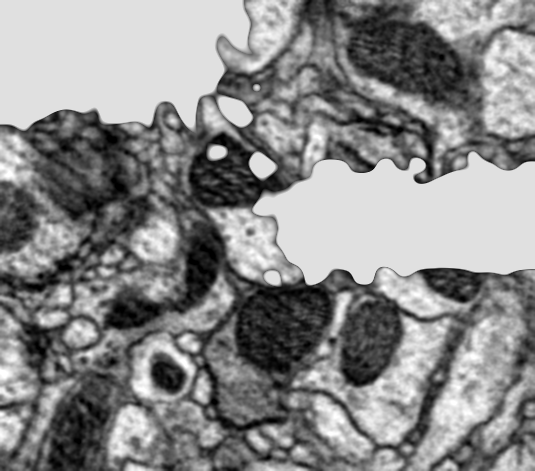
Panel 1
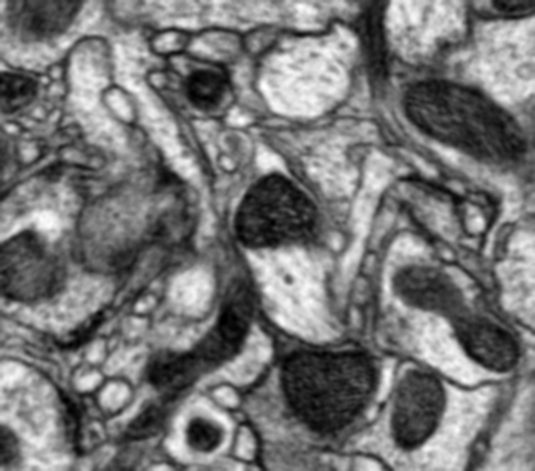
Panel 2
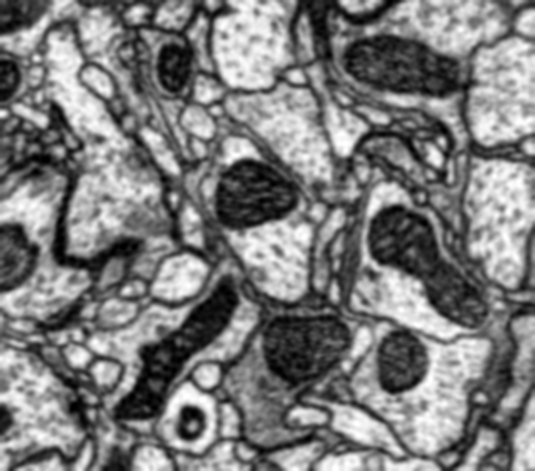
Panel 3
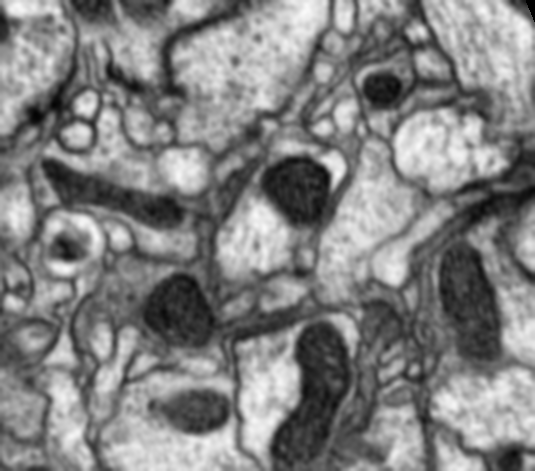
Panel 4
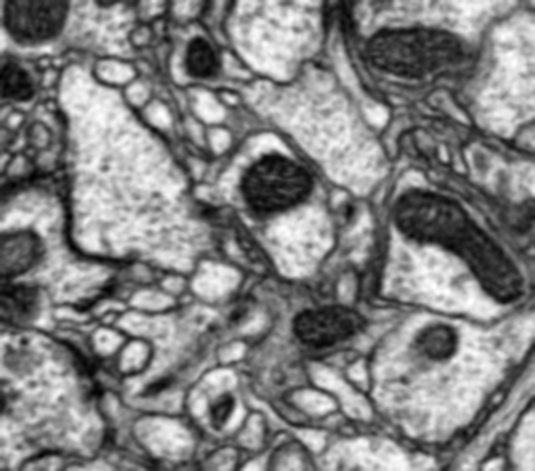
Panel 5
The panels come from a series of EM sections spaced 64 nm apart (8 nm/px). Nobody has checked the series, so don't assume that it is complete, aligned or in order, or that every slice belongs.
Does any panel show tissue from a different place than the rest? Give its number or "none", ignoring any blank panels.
none

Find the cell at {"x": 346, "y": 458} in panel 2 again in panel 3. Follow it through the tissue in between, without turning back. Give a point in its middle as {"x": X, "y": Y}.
{"x": 300, "y": 416}

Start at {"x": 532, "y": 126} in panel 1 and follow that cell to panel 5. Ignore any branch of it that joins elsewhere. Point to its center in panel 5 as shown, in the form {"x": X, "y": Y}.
{"x": 518, "y": 80}

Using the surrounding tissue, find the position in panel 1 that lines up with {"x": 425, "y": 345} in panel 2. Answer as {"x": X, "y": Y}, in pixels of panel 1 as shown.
{"x": 383, "y": 278}

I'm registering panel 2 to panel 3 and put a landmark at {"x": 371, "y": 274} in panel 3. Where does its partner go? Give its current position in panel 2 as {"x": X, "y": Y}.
{"x": 395, "y": 312}

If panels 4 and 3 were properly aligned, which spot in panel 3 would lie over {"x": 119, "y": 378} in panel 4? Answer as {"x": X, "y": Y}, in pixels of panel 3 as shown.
{"x": 347, "y": 408}

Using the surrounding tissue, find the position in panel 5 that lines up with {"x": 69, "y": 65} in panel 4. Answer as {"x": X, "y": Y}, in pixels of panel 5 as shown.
{"x": 60, "y": 345}

